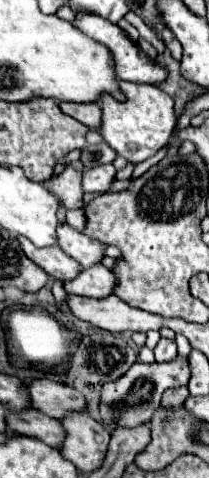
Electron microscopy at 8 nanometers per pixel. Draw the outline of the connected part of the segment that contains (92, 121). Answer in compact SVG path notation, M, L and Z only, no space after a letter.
M94 101L94 103L58 103L58 107L66 115L78 119L80 123L84 123L88 127L100 127L102 111L100 111L98 101Z

